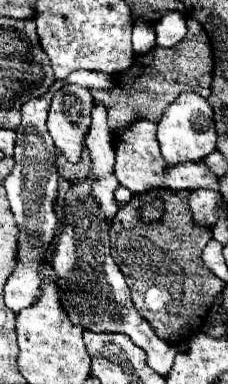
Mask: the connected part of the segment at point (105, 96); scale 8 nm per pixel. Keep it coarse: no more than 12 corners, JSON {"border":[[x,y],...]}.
{"border":[[188,18],[172,48],[136,54],[114,86],[92,90],[112,138],[158,122],[182,92],[210,96],[212,48]]}

